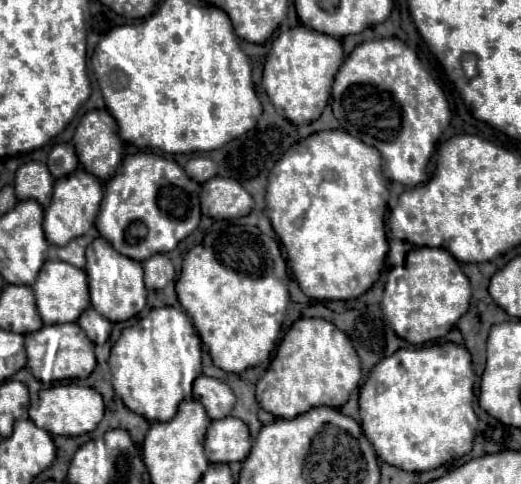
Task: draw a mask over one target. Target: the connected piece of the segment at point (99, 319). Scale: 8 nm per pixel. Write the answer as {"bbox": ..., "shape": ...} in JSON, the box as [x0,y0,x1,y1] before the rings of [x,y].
{"bbox":[78,307,112,345],"shape":[[[88,307],[88,309],[80,315],[78,323],[80,323],[80,327],[84,329],[84,333],[88,335],[88,339],[92,339],[92,343],[102,345],[102,343],[108,341],[112,323],[110,323],[108,319],[104,319],[100,313],[96,313],[92,307]]]}

